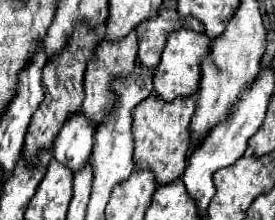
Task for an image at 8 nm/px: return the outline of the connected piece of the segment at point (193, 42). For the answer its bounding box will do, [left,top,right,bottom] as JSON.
[155,29,209,101]

